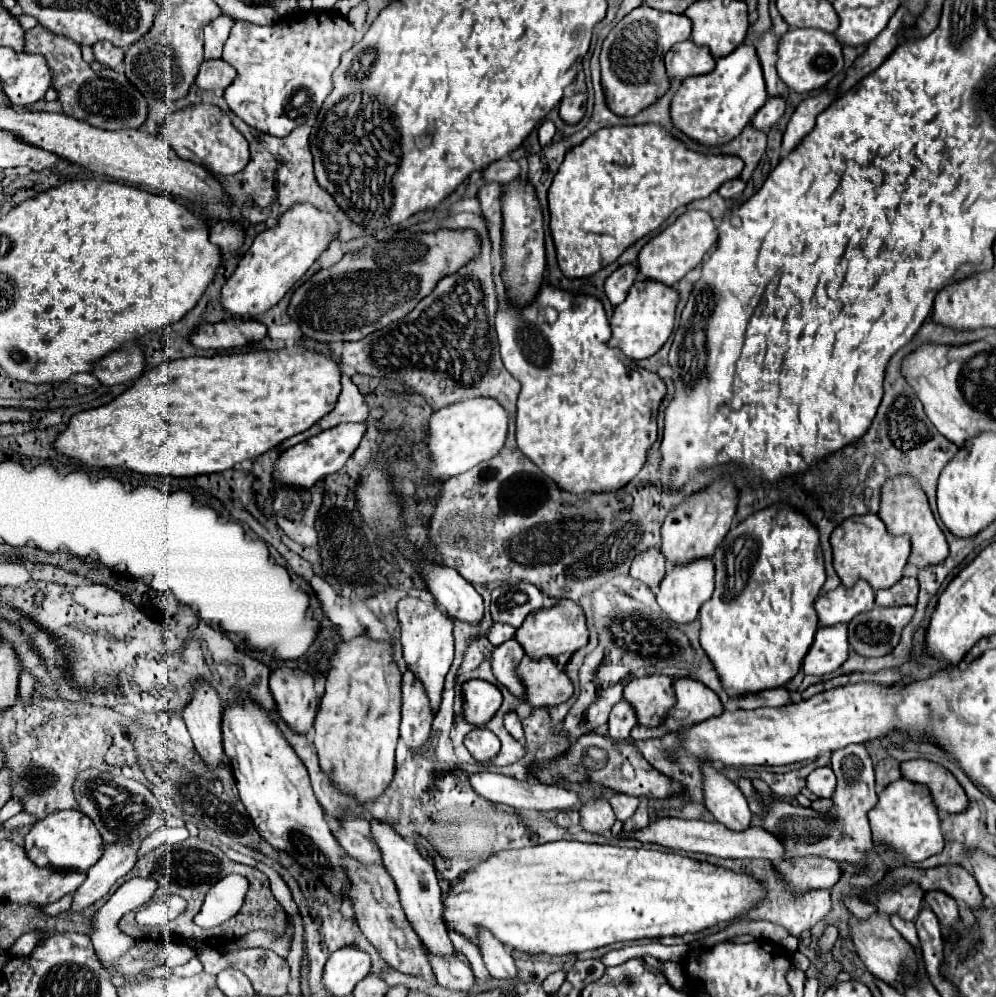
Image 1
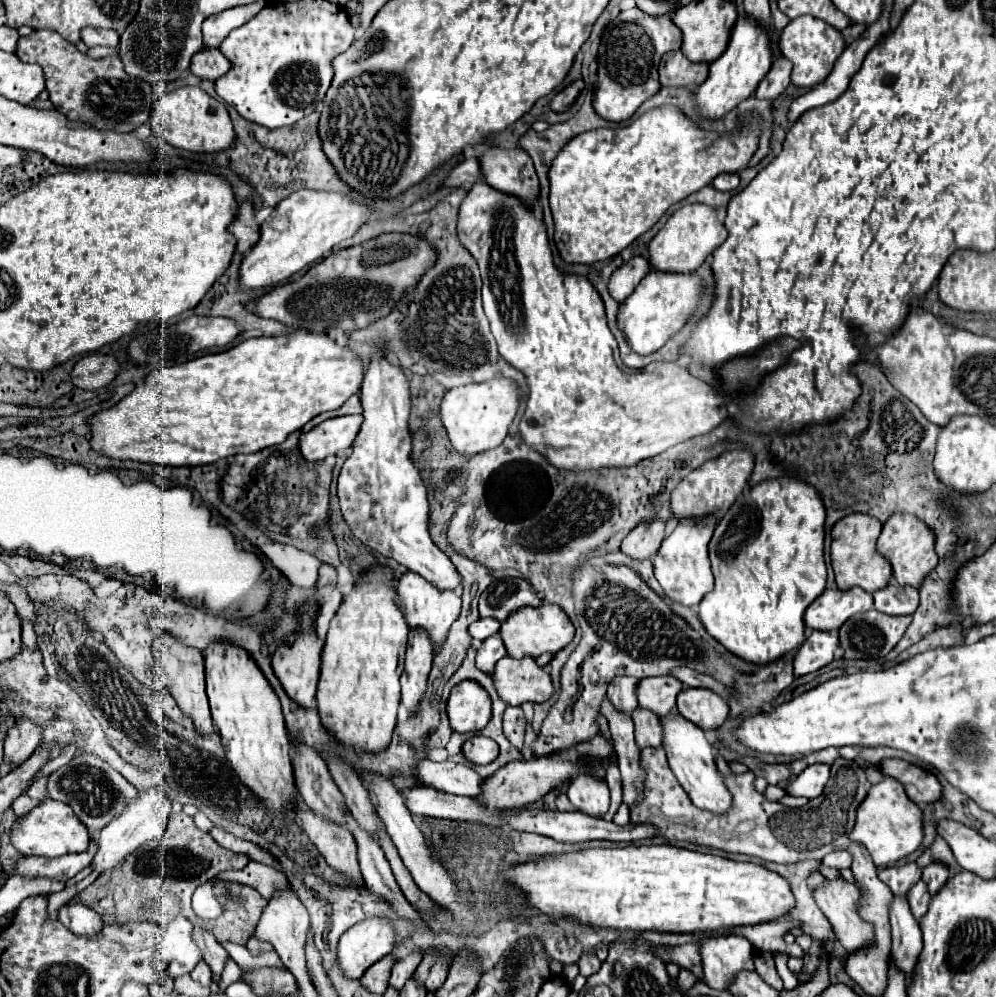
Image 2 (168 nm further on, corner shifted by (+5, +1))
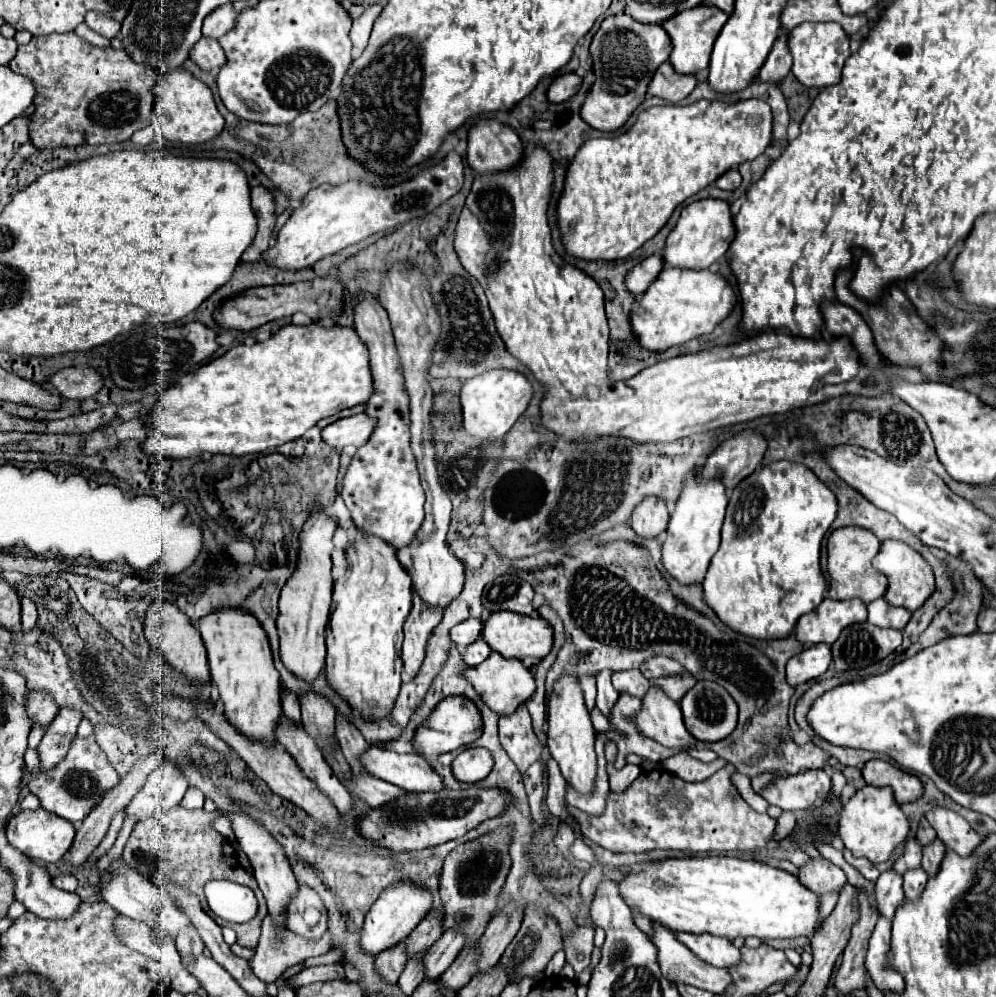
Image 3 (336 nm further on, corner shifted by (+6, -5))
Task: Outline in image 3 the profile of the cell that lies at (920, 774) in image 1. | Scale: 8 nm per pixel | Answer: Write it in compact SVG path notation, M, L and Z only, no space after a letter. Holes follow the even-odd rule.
M871 759L863 765L861 773L863 773L863 779L867 781L867 785L891 787L897 803L915 801L923 793L923 783L915 775L911 775L887 761Z

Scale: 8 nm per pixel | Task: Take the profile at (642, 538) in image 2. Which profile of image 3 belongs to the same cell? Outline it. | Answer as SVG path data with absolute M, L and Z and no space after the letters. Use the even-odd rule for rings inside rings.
M649 495L641 501L631 515L631 527L641 537L661 537L665 533L665 525L669 521L667 505L661 497Z

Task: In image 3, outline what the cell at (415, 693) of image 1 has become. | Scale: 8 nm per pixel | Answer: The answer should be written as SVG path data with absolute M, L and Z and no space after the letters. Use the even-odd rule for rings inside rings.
M413 591L413 607L409 611L409 619L405 619L405 641L403 641L403 665L405 665L405 677L411 679L417 675L421 661L425 659L425 645L429 639L429 633L437 627L441 621L443 609L425 605L421 597Z

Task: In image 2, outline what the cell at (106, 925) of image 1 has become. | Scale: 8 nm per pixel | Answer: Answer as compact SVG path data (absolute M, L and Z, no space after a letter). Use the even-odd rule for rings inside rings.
M74 903L74 905L64 905L58 913L58 919L62 925L66 925L72 933L80 935L80 937L90 937L94 939L96 935L102 933L102 925L104 925L104 919L102 915L98 915L96 911L80 905L80 903Z

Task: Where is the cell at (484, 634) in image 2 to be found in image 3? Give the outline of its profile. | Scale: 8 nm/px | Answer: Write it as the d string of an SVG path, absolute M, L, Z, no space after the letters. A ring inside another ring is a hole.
M467 619L467 621L461 621L457 623L451 631L449 631L449 637L455 645L471 645L473 641L477 641L481 637L481 629L483 629L483 623L481 619Z

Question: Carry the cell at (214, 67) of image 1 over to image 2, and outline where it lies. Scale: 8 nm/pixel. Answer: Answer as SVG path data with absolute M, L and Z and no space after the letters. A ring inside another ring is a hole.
M208 47L202 49L202 51L198 51L192 57L192 65L190 65L190 71L196 77L208 79L208 81L216 81L228 69L230 69L230 61L218 49L208 49Z

